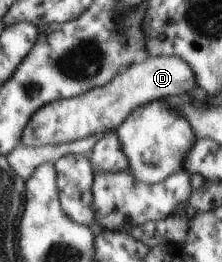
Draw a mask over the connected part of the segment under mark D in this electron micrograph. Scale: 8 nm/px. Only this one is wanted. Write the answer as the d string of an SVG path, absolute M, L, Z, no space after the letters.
M147 55L142 60L120 72L106 86L89 90L71 99L44 104L34 112L22 132L24 146L39 147L71 143L92 135L113 131L121 126L138 107L160 99L179 99L196 86L193 69L182 57L155 57Z

